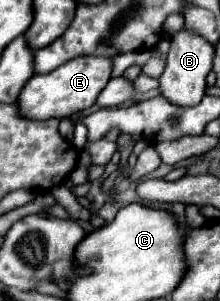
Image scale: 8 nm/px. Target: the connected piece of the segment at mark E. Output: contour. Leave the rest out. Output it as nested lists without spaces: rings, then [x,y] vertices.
[[[105,56],[73,58],[49,74],[37,74],[31,78],[19,94],[19,112],[25,118],[35,118],[35,120],[67,118],[75,112],[81,112],[95,104],[97,96],[111,80],[111,72],[113,72],[113,58]]]

